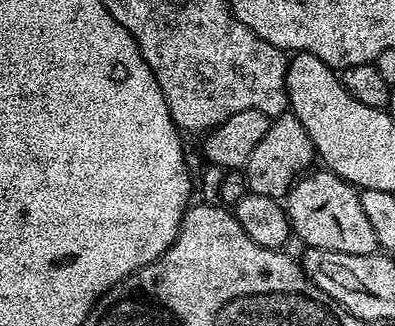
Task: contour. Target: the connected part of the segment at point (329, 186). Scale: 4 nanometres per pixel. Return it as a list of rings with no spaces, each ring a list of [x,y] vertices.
[[[308,170],[296,179],[285,196],[294,238],[299,238],[307,247],[333,249],[337,253],[376,254],[379,242],[373,233],[373,225],[369,225],[369,217],[365,217],[359,191],[329,170],[315,170]]]

